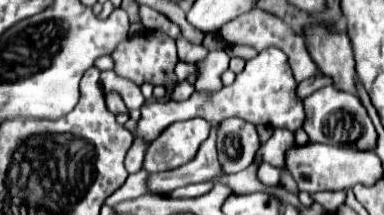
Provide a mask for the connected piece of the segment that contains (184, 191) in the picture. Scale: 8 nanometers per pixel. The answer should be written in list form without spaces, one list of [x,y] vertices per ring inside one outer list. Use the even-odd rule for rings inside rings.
[[[195,183],[195,185],[185,185],[177,191],[173,191],[171,195],[173,197],[179,197],[179,199],[185,199],[185,197],[201,197],[205,193],[209,193],[213,187],[213,183]]]

